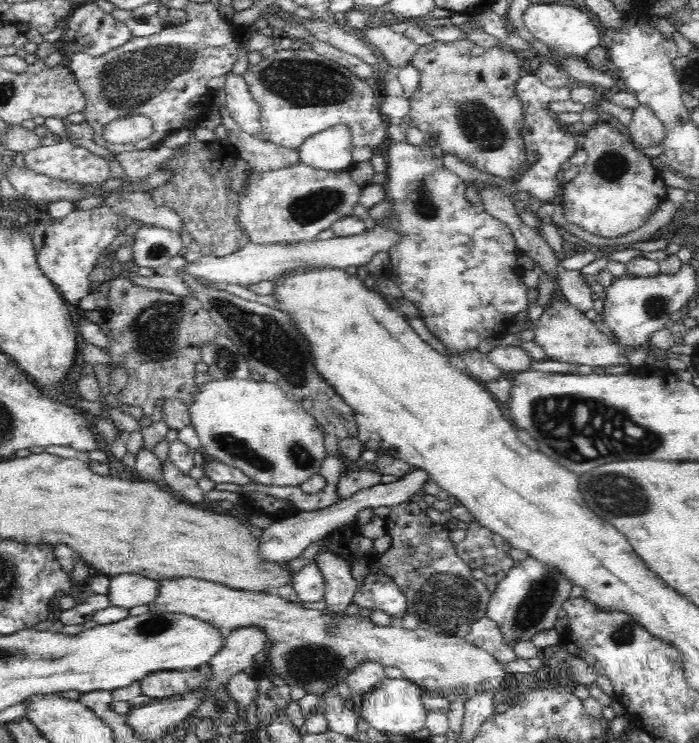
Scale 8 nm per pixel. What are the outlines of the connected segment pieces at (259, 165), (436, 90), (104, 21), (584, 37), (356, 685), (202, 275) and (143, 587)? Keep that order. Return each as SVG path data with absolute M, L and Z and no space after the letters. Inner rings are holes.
M218 107L218 115L227 131L228 142L240 157L250 162L252 170L278 170L288 168L299 161L298 151L284 148L274 142L262 141L242 131L240 125L224 107Z
M466 38L457 42L433 41L424 44L416 49L411 63L420 71L418 88L408 99L410 110L407 115L412 123L430 124L428 132L437 140L436 146L446 154L452 154L456 159L459 158L462 162L492 176L506 180L519 177L522 174L520 170L523 167L527 168L521 137L523 107L522 102L516 97L515 90L522 68L521 54L500 44L484 48Z
M91 1L75 6L65 22L63 37L65 43L61 50L67 59L74 52L101 55L126 44L132 33L124 22L119 22Z
M561 3L530 4L522 12L522 24L535 39L570 57L584 57L590 49L600 46L603 39L588 14Z
M363 660L347 672L346 682L349 686L350 698L356 711L360 712L362 694L374 688L385 676L385 666L378 661Z
M377 227L372 232L368 230L358 236L335 236L330 240L300 241L296 244L248 244L243 250L226 256L206 256L203 254L195 262L188 262L180 272L166 266L159 269L158 274L166 276L188 274L196 280L204 280L210 284L238 284L238 286L247 287L250 284L262 282L262 280L273 280L276 275L290 269L302 269L314 265L330 265L330 267L345 269L348 266L366 265L374 253L388 252L398 239L398 234L394 231Z
M124 574L110 577L109 603L118 608L148 604L158 592L156 581L149 577Z

